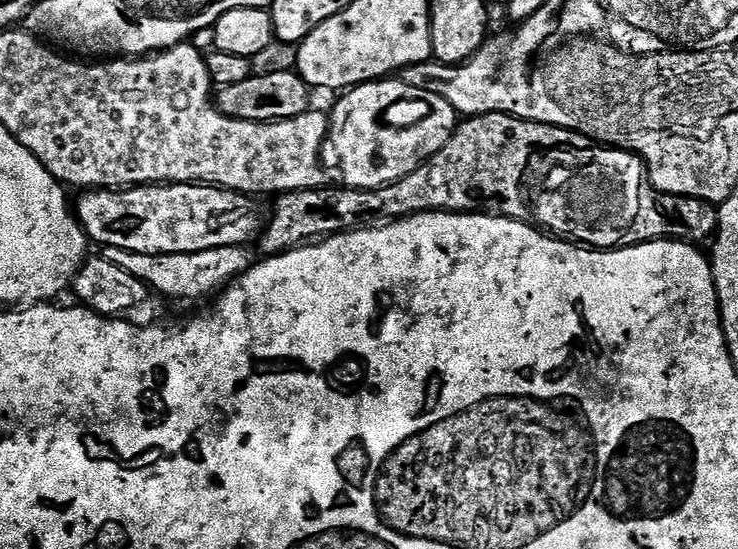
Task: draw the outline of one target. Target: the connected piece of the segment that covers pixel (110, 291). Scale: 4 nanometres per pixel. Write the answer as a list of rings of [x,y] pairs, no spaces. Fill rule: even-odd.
[[[89,255],[72,280],[71,291],[81,305],[87,306],[99,316],[126,318],[129,324],[136,324],[140,328],[151,328],[160,316],[161,301],[154,295],[153,289],[148,288],[132,272],[127,272],[120,264],[107,260],[104,256]]]

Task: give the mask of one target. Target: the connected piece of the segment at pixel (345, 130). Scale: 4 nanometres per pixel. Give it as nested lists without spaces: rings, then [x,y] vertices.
[[[385,78],[349,88],[333,108],[330,108],[330,148],[336,151],[343,183],[350,188],[385,188],[406,174],[418,170],[422,164],[446,146],[456,130],[458,114],[446,98],[430,94],[430,90],[418,90],[403,78]]]

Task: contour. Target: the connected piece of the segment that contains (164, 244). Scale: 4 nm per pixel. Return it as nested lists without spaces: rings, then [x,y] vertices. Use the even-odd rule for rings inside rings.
[[[138,184],[134,188],[119,190],[88,190],[83,193],[80,205],[75,205],[85,236],[93,245],[105,244],[120,252],[133,252],[136,256],[165,256],[166,254],[190,254],[211,248],[239,248],[247,245],[262,232],[260,212],[251,195],[232,192],[229,188],[217,188],[211,184]]]

